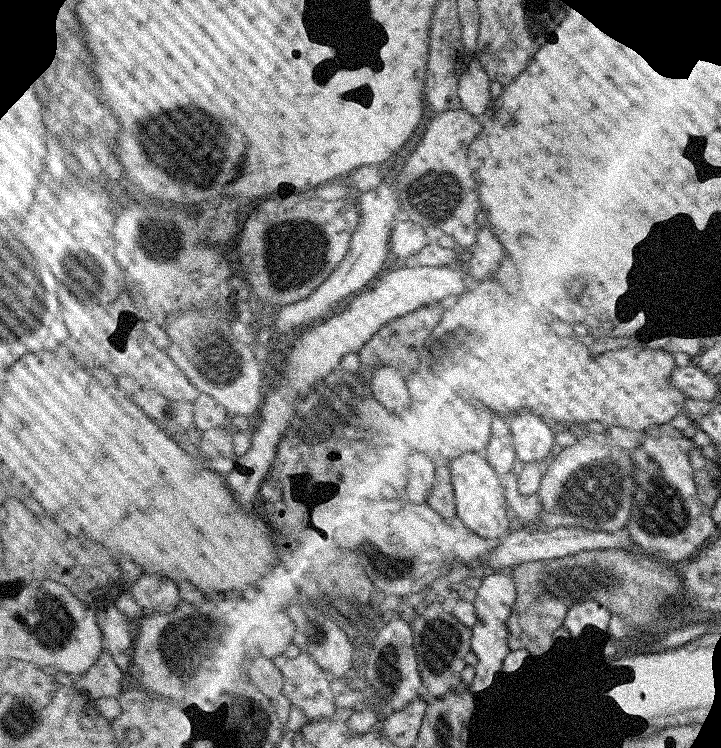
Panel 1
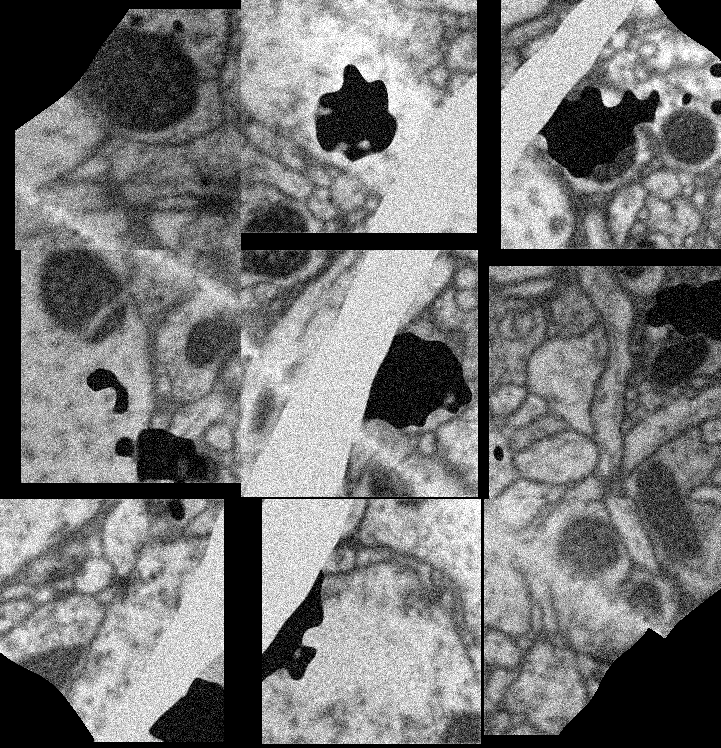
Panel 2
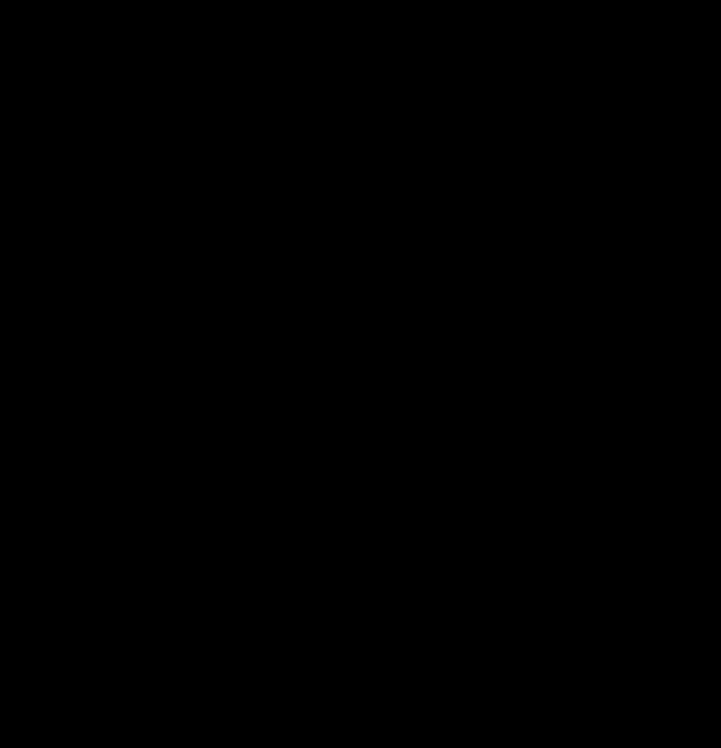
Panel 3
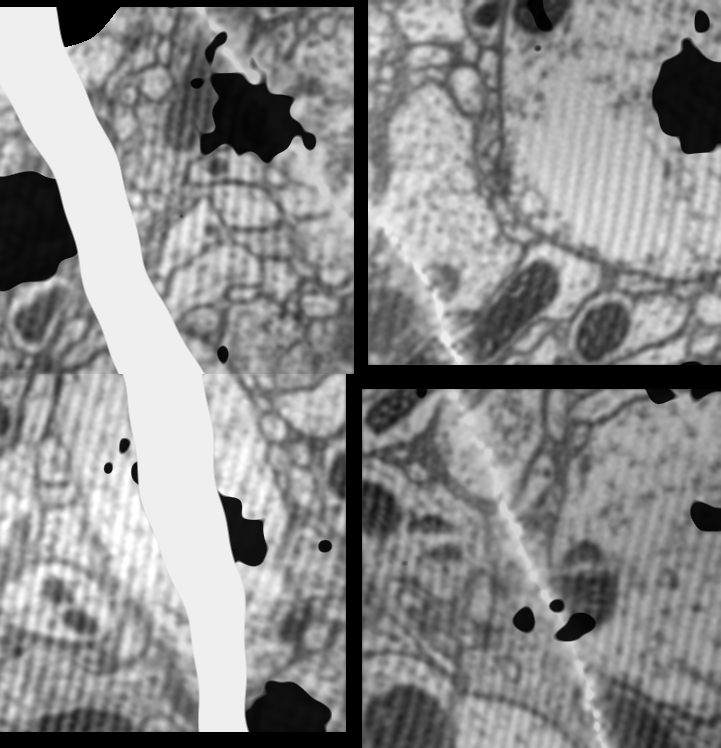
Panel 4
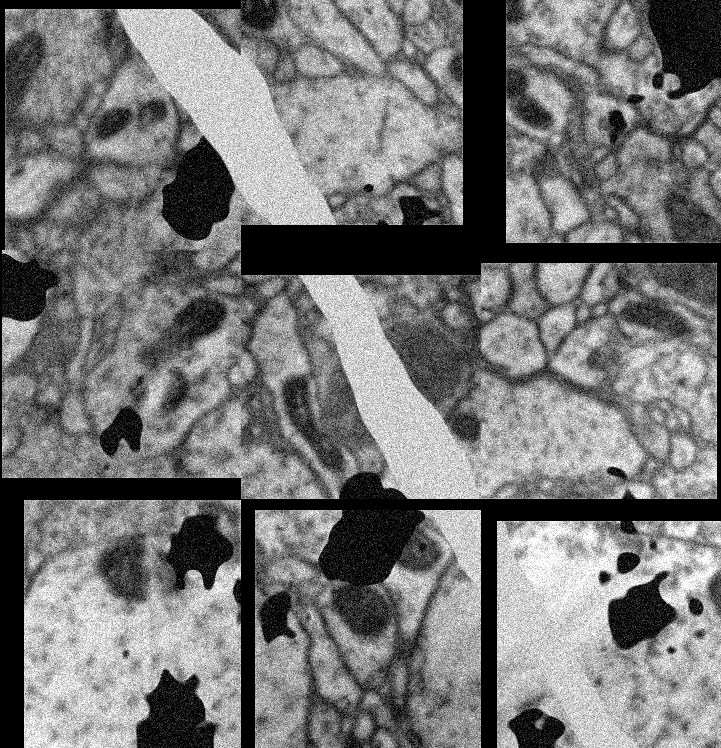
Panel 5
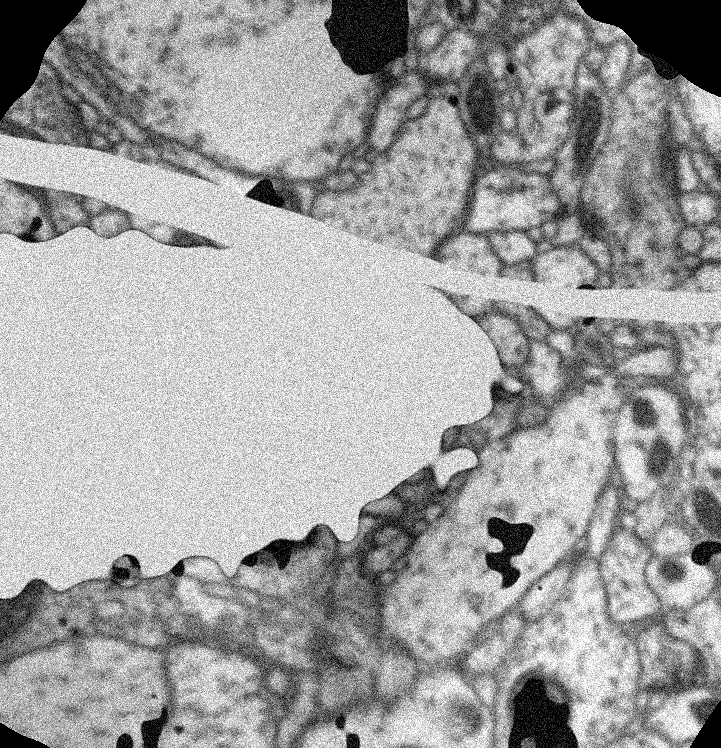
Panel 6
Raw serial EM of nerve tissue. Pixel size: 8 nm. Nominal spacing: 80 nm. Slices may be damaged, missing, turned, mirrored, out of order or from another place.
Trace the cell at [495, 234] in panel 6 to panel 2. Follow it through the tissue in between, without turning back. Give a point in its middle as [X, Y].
[521, 495]

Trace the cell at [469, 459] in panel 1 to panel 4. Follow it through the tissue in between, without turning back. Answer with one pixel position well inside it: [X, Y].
[242, 206]

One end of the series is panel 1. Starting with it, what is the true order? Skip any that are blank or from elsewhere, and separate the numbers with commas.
1, 2, 4, 5, 6

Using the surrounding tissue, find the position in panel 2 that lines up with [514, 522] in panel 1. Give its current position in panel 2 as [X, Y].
[585, 481]

